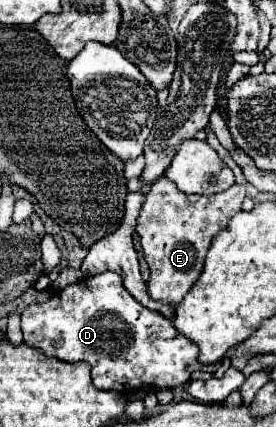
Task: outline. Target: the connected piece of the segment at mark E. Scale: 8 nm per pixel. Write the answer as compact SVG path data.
M165 175L159 177L145 197L141 215L137 219L137 233L141 239L143 255L149 265L151 277L147 281L147 293L153 301L175 307L183 295L197 281L211 239L227 227L229 219L241 211L245 199L243 185L233 185L229 191L217 195L187 195L173 185Z

